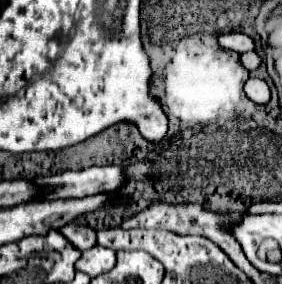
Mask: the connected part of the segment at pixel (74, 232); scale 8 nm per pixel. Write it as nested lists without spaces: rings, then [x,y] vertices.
[[[70,223],[70,225],[62,227],[62,229],[60,229],[60,233],[66,233],[66,237],[70,237],[70,241],[72,241],[72,243],[76,243],[80,251],[90,249],[90,247],[96,243],[94,229],[86,227],[86,225],[76,225],[76,223]]]

